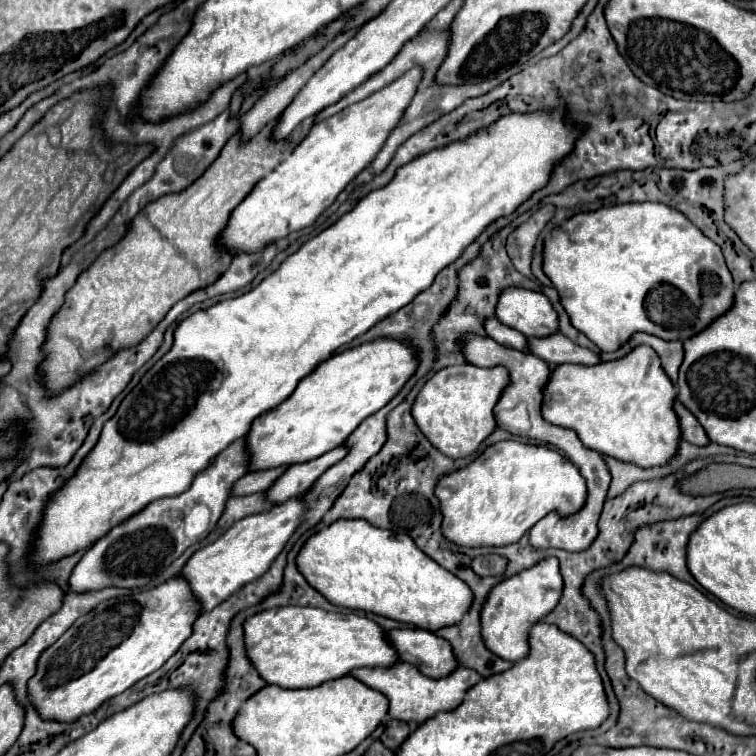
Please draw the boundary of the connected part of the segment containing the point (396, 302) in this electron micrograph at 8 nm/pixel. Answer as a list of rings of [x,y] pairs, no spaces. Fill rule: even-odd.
[[[557,105],[555,111],[551,111],[551,115],[543,115],[543,111],[535,111],[535,115],[505,115],[503,119],[499,119],[499,123],[491,123],[491,127],[485,127],[483,131],[475,131],[475,135],[469,135],[467,139],[459,139],[459,143],[449,143],[447,147],[439,147],[435,151],[429,151],[427,155],[419,155],[419,159],[413,159],[411,163],[403,165],[387,187],[371,191],[355,205],[353,211],[345,213],[335,225],[321,231],[317,237],[309,239],[307,243],[303,243],[299,251],[289,255],[279,265],[279,269],[273,271],[269,277],[265,277],[255,289],[251,289],[249,293],[243,293],[235,299],[219,301],[209,309],[201,309],[201,311],[189,315],[183,323],[179,323],[171,351],[165,357],[161,357],[143,375],[139,385],[121,401],[117,413],[105,423],[99,443],[87,455],[87,459],[81,463],[79,473],[75,473],[75,477],[71,477],[71,483],[65,483],[65,487],[59,493],[55,493],[55,497],[47,503],[43,525],[39,527],[39,543],[35,543],[33,561],[37,565],[51,563],[65,555],[81,551],[87,545],[101,539],[109,529],[123,523],[127,517],[135,515],[137,511],[141,511],[151,501],[163,499],[163,497],[175,497],[175,495],[181,495],[183,491],[187,491],[187,487],[191,487],[191,479],[195,479],[195,475],[199,471],[203,471],[203,467],[211,467],[211,461],[215,459],[215,455],[219,455],[219,451],[225,451],[227,445],[231,445],[235,439],[245,437],[249,433],[255,417],[259,417],[259,415],[275,409],[279,403],[283,403],[295,391],[299,381],[305,379],[307,375],[311,375],[317,369],[317,365],[323,363],[325,359],[329,359],[331,353],[335,353],[339,347],[351,343],[355,337],[363,335],[375,323],[379,323],[387,315],[399,311],[399,307],[405,307],[407,303],[411,303],[411,299],[415,299],[415,295],[419,295],[421,291],[431,287],[435,275],[441,269],[445,269],[447,265],[451,265],[455,259],[459,259],[459,255],[463,255],[463,251],[493,221],[515,213],[521,203],[525,203],[535,191],[539,191],[539,187],[545,187],[547,179],[551,179],[551,167],[555,167],[555,163],[561,163],[563,159],[567,159],[567,155],[575,147],[575,139],[579,135],[583,135],[583,131],[585,131],[585,127],[579,127],[579,123],[567,123],[567,111],[563,111],[563,107]]]

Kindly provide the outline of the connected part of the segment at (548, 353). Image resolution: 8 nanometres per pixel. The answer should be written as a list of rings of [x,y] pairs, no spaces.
[[[555,333],[551,337],[543,339],[529,339],[529,349],[533,355],[541,357],[547,363],[563,365],[563,363],[573,363],[573,365],[599,365],[601,357],[585,347],[575,345],[569,341],[565,335]]]

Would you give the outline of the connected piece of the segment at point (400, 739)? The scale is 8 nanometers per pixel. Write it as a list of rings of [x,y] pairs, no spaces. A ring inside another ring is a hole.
[[[389,721],[385,733],[381,735],[381,743],[383,743],[387,749],[397,751],[397,749],[405,743],[405,739],[407,739],[409,735],[411,735],[411,727],[409,727],[407,723],[403,723],[403,721]]]

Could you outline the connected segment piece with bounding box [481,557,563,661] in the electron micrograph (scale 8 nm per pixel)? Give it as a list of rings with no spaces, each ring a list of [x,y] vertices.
[[[549,557],[549,559],[541,561],[539,565],[527,569],[527,571],[521,571],[519,575],[499,583],[491,591],[487,603],[481,611],[481,615],[483,615],[481,631],[483,631],[483,639],[487,643],[487,649],[491,649],[495,655],[501,655],[507,661],[525,659],[527,651],[529,651],[531,627],[555,609],[555,603],[559,603],[561,591],[563,591],[563,577],[559,571],[559,561],[555,557]]]

